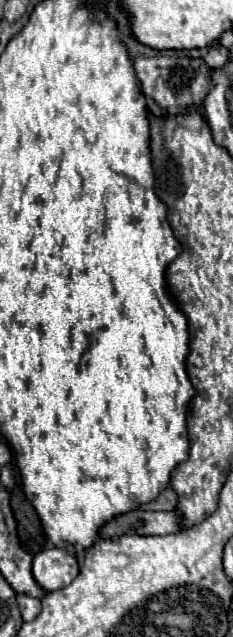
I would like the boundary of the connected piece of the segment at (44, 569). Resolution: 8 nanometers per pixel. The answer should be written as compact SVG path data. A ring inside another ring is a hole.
M45 549L33 557L33 575L37 583L47 591L57 591L67 587L79 575L79 563L75 555L63 549Z

